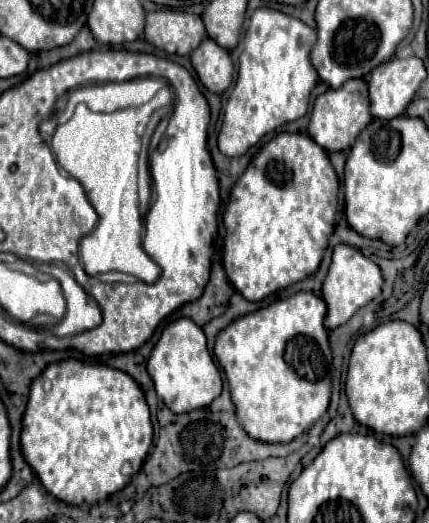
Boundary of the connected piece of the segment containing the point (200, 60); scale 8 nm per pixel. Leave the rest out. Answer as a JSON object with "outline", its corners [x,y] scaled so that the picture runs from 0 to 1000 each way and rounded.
{"outline":[[[476,73],[476,80],[443,107],[448,126],[466,149],[466,157],[503,180],[517,180],[541,161],[545,126],[536,103],[508,88],[494,73]]]}

